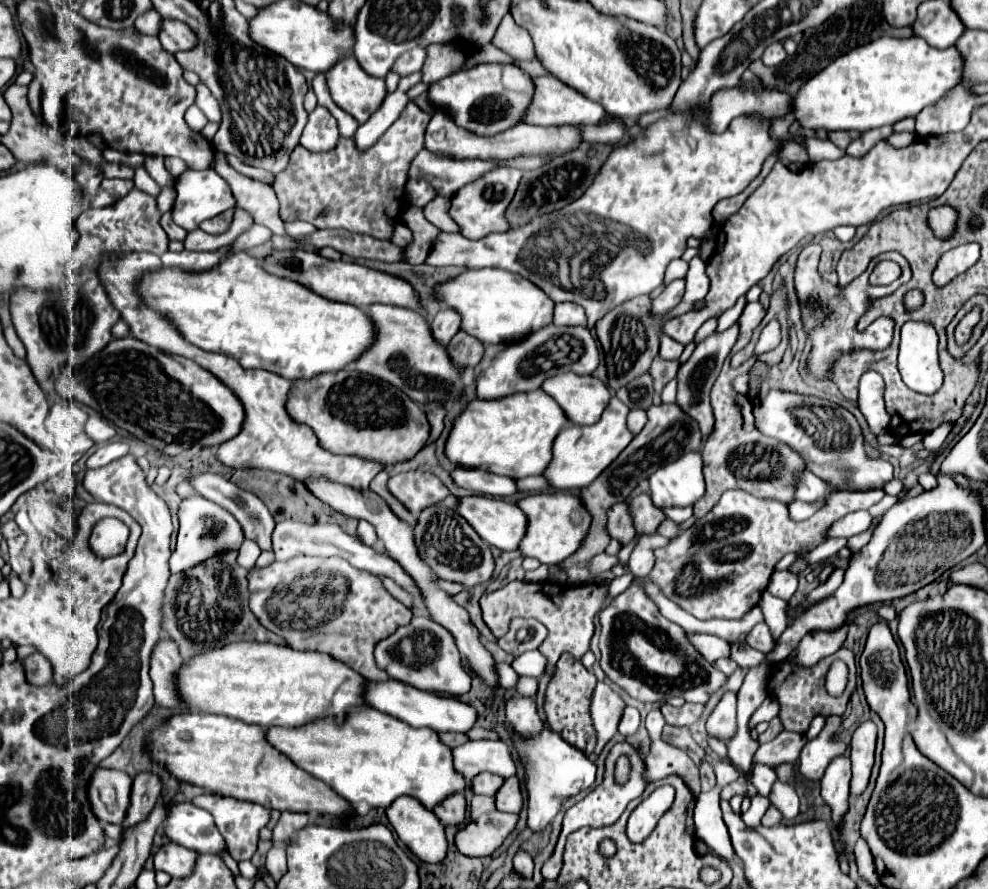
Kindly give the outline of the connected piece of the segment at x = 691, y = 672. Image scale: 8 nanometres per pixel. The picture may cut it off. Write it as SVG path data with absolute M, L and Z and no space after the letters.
M631 584L621 596L613 598L605 614L599 614L599 624L601 624L601 636L599 636L599 650L601 650L601 670L605 676L621 686L631 698L639 702L663 702L673 696L683 696L685 702L695 702L695 704L705 704L713 692L717 692L727 676L717 672L687 640L685 630L677 626L675 622L667 620L661 616L657 604L645 594L645 590L637 584Z

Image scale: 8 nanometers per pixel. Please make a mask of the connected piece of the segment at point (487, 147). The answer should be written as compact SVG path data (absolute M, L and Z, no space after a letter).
M437 110L431 116L431 122L427 126L425 132L425 148L435 152L435 154L445 154L445 156L453 156L453 158L481 158L481 160L489 160L489 158L499 158L499 160L507 160L513 158L517 154L563 154L569 150L575 150L581 144L581 136L579 130L575 126L529 126L529 124L517 124L515 128L509 128L507 132L501 132L497 136L475 136L473 132L467 132L465 128L455 126L453 118L441 110Z

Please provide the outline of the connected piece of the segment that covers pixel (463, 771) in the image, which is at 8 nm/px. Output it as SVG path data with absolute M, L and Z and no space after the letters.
M469 740L459 748L453 748L455 772L471 780L481 772L493 772L503 778L515 774L515 762L509 746L501 740Z

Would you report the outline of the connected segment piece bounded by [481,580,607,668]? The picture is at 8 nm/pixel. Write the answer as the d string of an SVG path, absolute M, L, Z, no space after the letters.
M511 582L501 590L487 592L481 598L481 610L483 620L491 628L495 638L501 638L507 634L509 624L513 618L535 618L539 620L547 630L547 638L539 646L539 652L549 660L549 668L553 668L563 652L569 652L577 660L589 650L589 642L593 636L593 618L601 610L605 602L605 586L599 584L585 584L585 586L559 586L553 582Z

